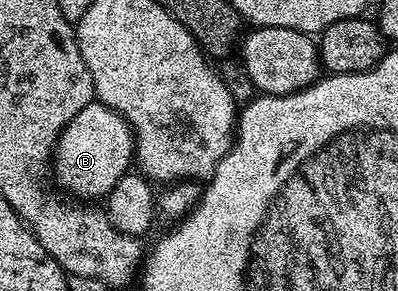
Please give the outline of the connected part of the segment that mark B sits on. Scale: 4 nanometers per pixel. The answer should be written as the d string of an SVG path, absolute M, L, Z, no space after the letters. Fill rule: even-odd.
M92 101L77 113L77 117L73 117L73 121L69 121L61 133L53 156L53 179L76 200L99 201L110 193L123 175L132 170L134 157L135 134L125 117L101 102Z

